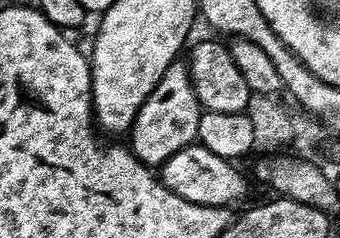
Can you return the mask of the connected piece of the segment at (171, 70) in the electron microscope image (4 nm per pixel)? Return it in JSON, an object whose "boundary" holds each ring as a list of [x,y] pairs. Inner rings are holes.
{"boundary":[[[178,59],[171,67],[167,67],[155,91],[151,91],[143,107],[139,107],[127,134],[128,148],[133,150],[142,163],[150,167],[164,165],[167,159],[171,159],[171,155],[175,155],[175,151],[185,149],[197,141],[199,119],[203,110],[193,90],[190,66],[186,62],[184,65],[183,61]]]}

